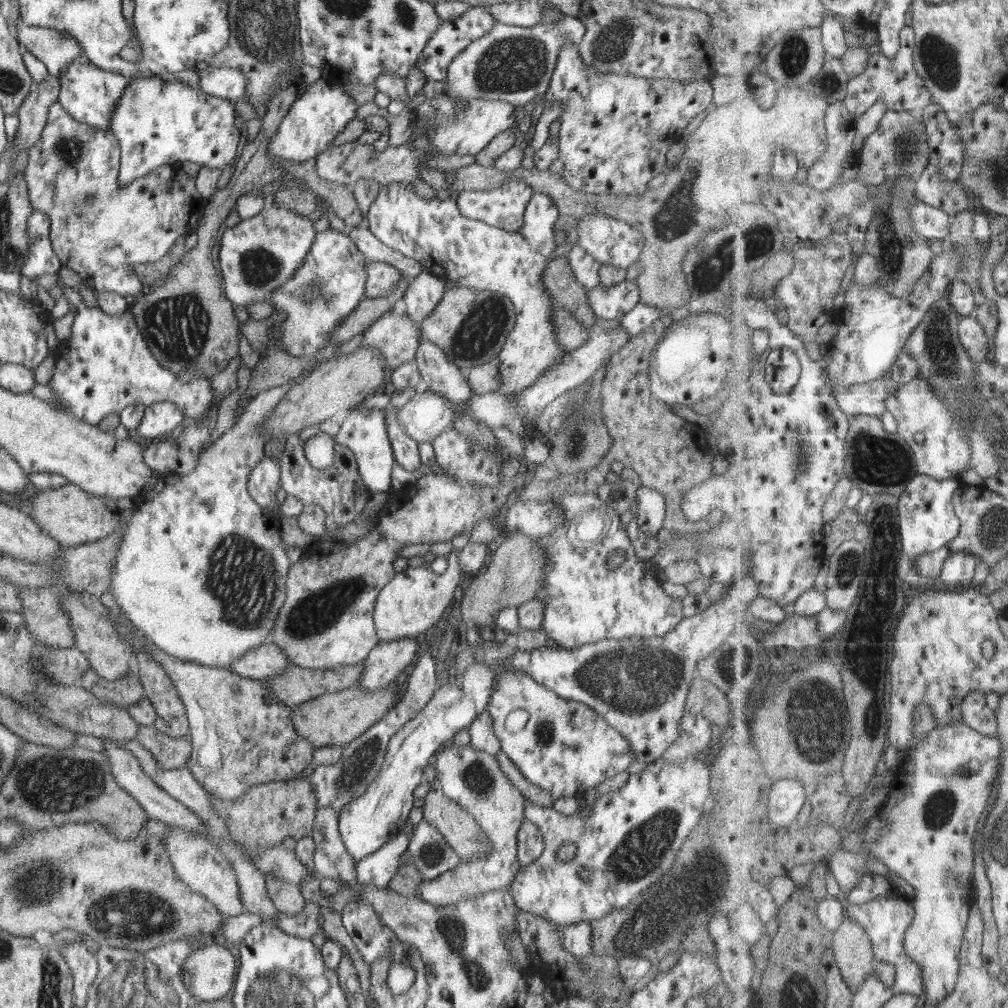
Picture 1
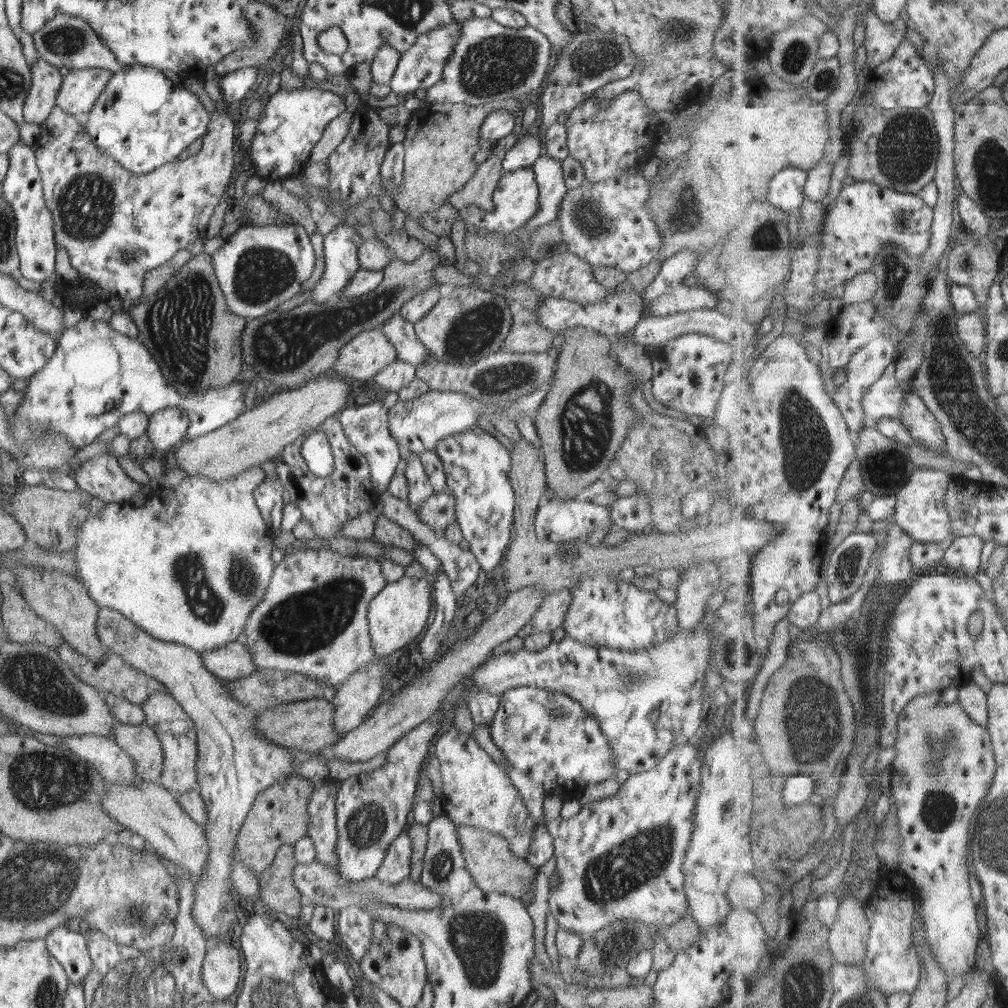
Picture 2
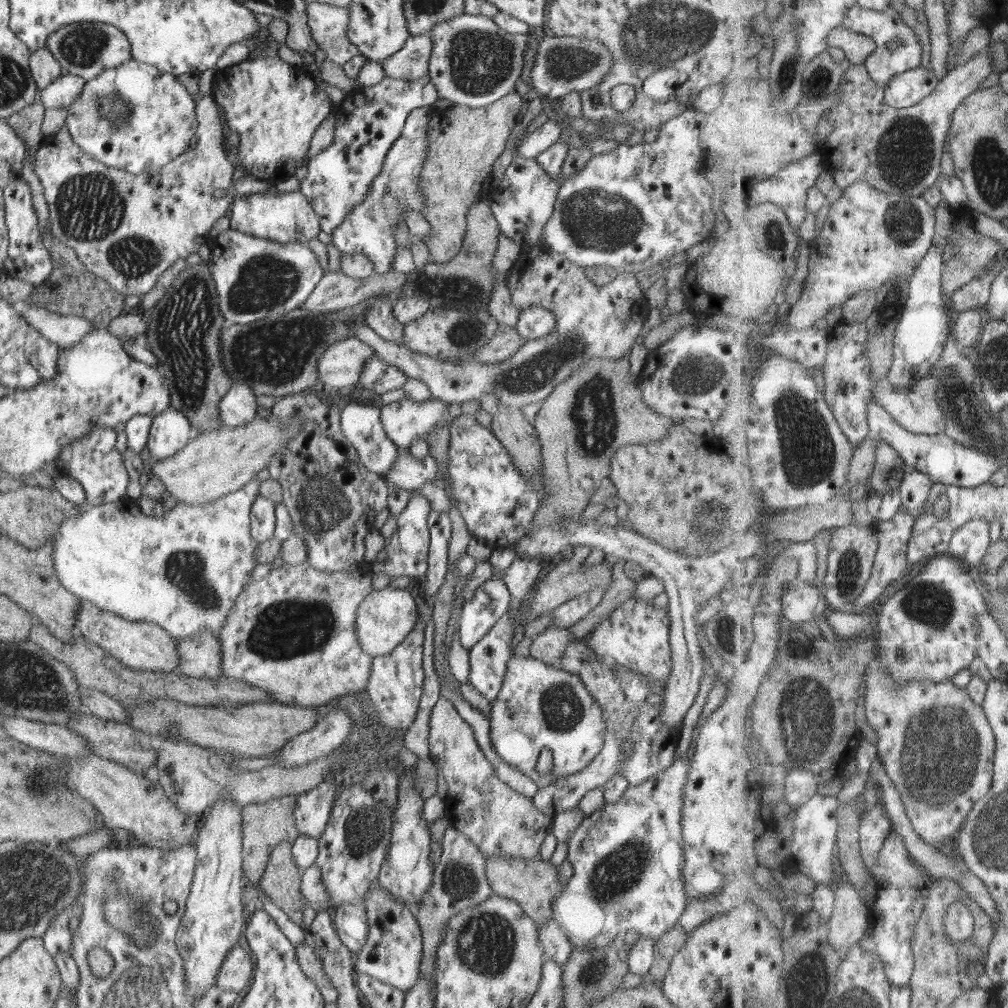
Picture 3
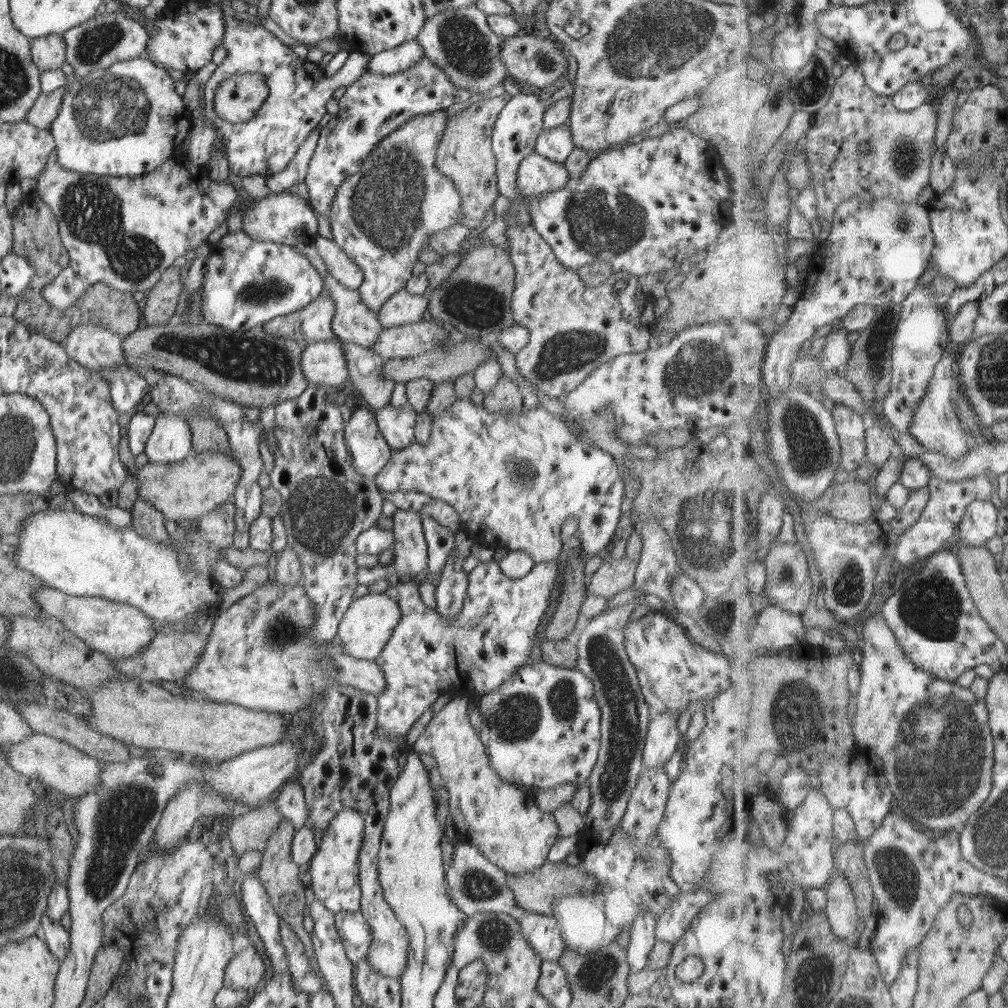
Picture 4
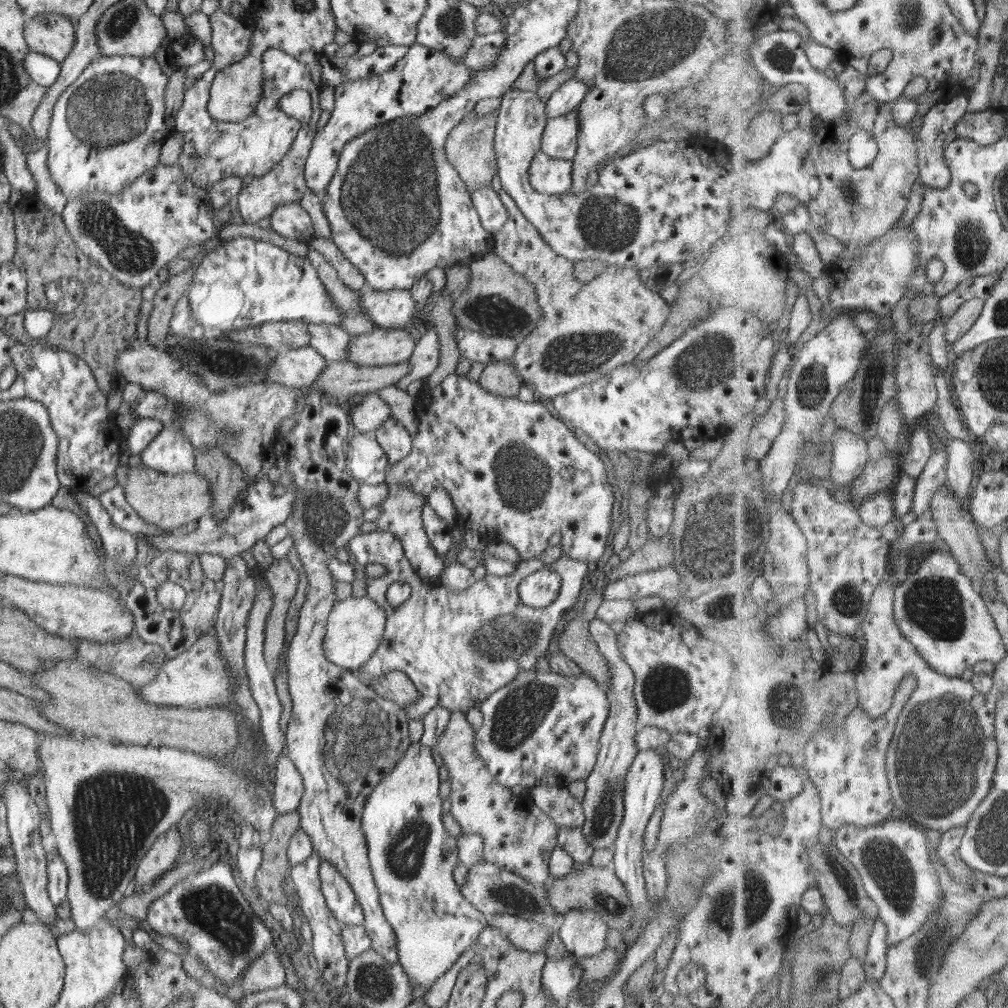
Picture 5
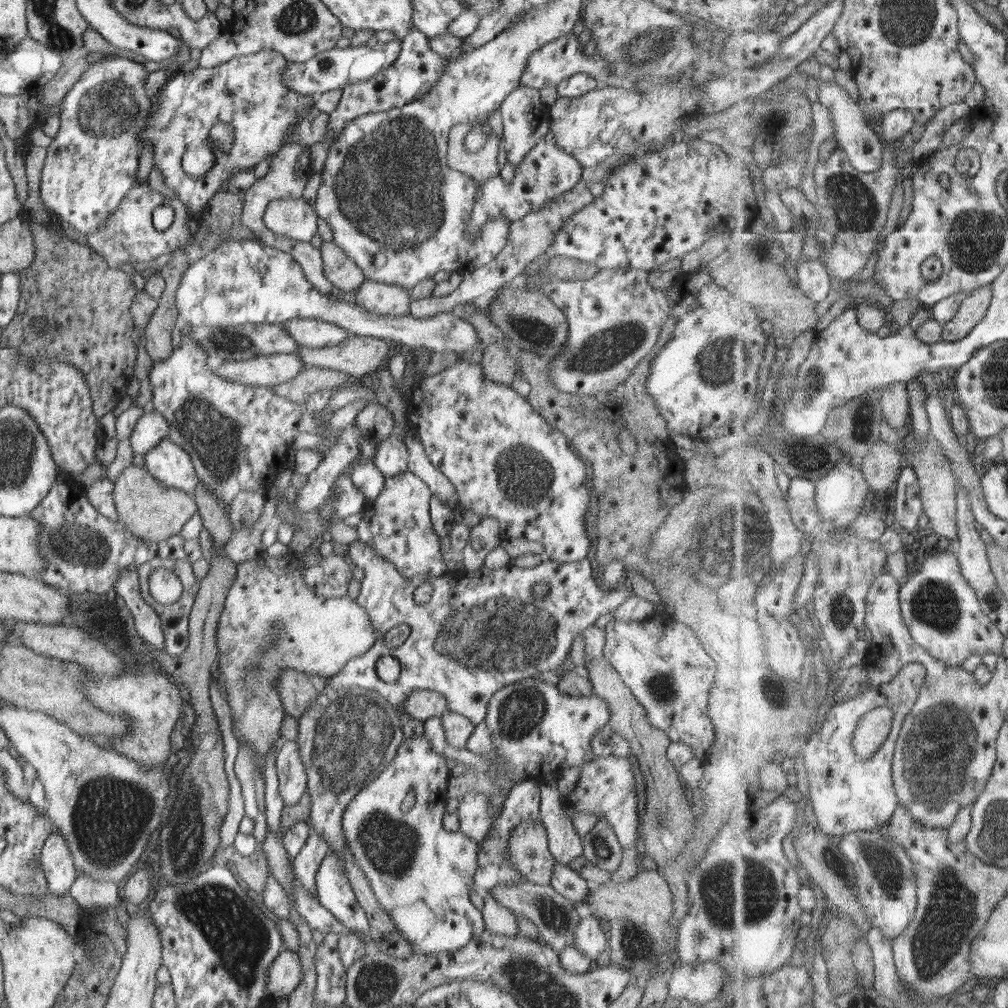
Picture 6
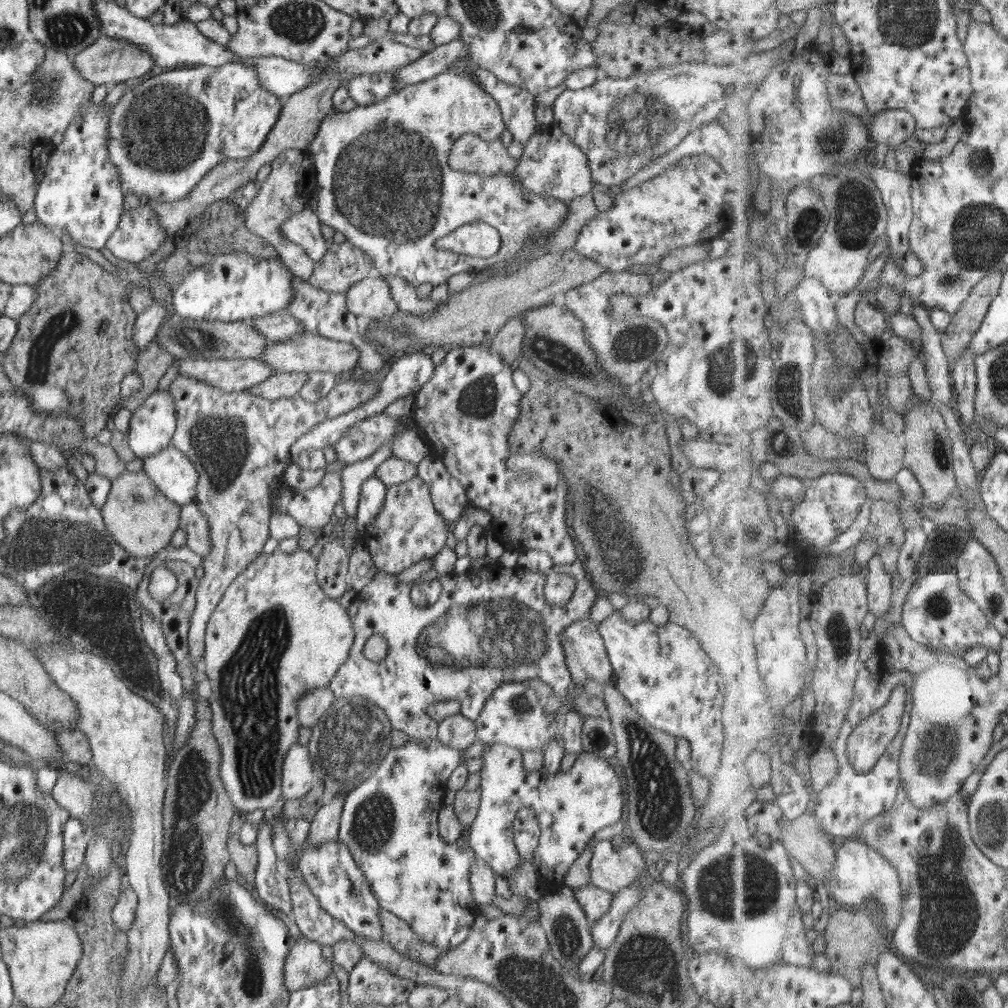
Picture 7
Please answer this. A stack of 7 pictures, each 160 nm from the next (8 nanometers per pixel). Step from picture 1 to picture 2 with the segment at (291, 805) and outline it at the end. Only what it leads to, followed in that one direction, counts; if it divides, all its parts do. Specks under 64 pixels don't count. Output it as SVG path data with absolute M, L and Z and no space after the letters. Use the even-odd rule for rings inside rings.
M293 776L286 781L276 781L258 793L237 834L237 848L244 866L260 875L271 865L282 844L294 846L306 836L307 822L310 820L307 804L316 786L316 782L307 778Z

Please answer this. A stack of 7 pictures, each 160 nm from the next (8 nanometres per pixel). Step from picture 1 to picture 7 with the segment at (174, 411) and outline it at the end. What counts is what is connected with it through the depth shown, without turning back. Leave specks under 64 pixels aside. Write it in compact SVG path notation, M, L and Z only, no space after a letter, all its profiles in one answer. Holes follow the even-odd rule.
M168 446L148 455L143 470L168 500L180 505L194 502L199 474L181 450Z

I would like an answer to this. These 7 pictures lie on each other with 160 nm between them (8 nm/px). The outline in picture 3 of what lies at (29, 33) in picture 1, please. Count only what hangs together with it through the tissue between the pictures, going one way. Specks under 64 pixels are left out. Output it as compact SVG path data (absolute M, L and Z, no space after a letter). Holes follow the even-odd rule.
M79 22L55 30L47 37L46 48L60 64L64 73L90 81L98 74L131 60L130 41L120 29L103 22Z

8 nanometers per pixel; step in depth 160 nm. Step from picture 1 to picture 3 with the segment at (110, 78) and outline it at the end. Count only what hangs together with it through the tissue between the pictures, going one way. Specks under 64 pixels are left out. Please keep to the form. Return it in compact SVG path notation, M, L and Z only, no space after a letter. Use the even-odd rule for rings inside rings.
M64 73L58 80L52 82L38 95L45 108L62 108L70 110L69 106L78 98L82 88L86 86L84 79Z

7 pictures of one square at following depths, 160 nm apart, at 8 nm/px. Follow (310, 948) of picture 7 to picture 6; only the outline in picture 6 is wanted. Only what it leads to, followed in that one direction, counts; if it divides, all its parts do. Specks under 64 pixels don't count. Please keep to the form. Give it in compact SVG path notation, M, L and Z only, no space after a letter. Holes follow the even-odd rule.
M284 947L270 965L266 986L267 994L272 999L289 996L302 985L305 975L299 951L291 951Z

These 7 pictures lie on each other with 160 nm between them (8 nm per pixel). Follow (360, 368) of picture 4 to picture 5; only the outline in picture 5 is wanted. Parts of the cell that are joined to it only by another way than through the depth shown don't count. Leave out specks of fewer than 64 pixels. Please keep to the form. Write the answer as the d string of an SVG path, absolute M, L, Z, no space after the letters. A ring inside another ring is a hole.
M308 323L308 344L329 361L347 360L347 346L351 336L334 324ZM377 391L368 393L361 406L350 410L350 420L358 434L374 434L391 416L390 407L378 397Z

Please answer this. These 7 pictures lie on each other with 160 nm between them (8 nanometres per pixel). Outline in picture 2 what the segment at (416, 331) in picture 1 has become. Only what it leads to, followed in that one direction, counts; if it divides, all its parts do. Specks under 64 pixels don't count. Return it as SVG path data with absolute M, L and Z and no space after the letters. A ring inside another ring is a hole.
M380 328L360 332L340 348L336 358L334 370L341 378L366 381L396 361L397 352Z

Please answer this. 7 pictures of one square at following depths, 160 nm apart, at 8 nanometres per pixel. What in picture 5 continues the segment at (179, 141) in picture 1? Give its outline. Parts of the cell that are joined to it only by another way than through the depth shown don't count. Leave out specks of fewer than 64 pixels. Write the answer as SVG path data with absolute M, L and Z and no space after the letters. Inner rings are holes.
M101 56L60 94L53 106L46 141L47 169L56 183L58 196L68 201L82 199L91 190L114 195L158 166L162 145L175 134L175 128L168 131L165 124L164 94L168 82L169 78L153 56Z

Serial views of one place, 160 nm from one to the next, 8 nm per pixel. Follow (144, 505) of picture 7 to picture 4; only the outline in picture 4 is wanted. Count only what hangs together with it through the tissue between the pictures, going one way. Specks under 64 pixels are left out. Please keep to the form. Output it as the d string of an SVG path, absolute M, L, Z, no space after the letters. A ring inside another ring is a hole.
M222 448L212 450L205 450L204 452L197 452L193 449L191 453L180 462L171 462L170 464L156 464L146 463L134 474L138 479L137 496L143 498L144 502L149 502L164 514L165 520L174 520L178 522L183 518L186 520L197 520L202 518L205 514L212 512L215 507L232 499L236 485L241 477L241 466L235 459L233 450L224 451Z

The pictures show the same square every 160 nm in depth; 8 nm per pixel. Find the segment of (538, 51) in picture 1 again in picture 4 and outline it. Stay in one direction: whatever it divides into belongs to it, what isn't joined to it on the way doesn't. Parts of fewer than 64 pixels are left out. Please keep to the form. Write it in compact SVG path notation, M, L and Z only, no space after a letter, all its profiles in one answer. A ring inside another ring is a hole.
M476 4L446 9L428 17L415 38L424 49L424 56L438 66L456 88L466 88L470 96L487 94L508 78L506 65L500 61L503 38L490 30L487 17Z

